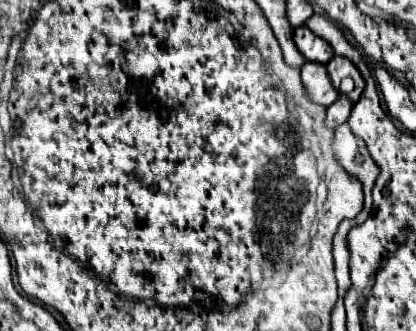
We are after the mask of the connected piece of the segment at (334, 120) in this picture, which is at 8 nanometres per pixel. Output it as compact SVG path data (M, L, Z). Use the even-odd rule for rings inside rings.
M338 97L338 101L334 101L330 107L328 107L328 113L326 113L326 125L328 127L338 127L340 123L348 121L350 117L350 111L352 111L352 101L348 101L348 97Z

